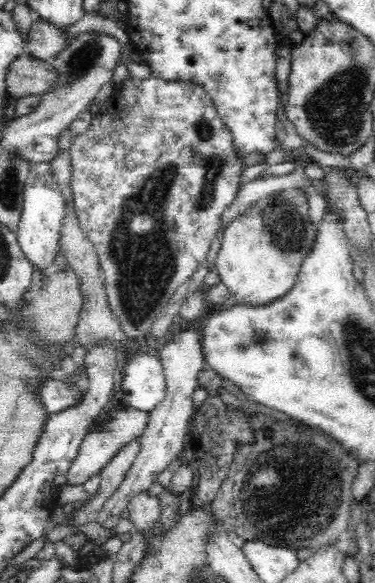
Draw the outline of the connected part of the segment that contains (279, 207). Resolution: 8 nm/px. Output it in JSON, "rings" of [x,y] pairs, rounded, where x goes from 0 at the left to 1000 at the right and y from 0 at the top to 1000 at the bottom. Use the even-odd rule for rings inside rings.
{"rings":[[[776,321],[696,340],[613,381],[571,461],[627,525],[693,528],[757,508],[795,480],[805,451],[843,425],[851,388],[827,377],[811,322]]]}

